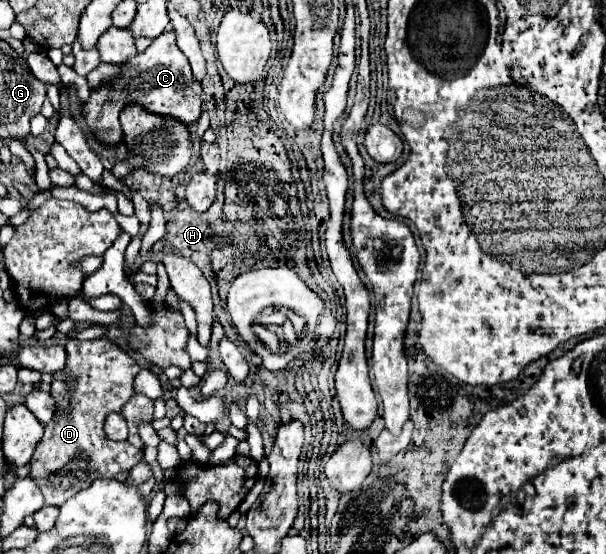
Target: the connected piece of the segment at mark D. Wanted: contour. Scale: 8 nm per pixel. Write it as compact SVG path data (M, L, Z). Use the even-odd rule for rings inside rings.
M103 338L69 340L65 344L65 350L67 350L65 368L61 372L55 372L53 382L51 382L51 394L55 398L55 414L53 414L51 422L45 426L45 434L39 440L39 444L33 452L33 458L29 462L29 466L31 466L29 478L37 480L37 486L41 488L41 492L45 496L45 504L49 504L49 506L61 506L65 500L69 500L77 492L89 488L97 478L115 478L115 480L125 482L129 468L139 464L144 456L143 449L136 448L128 441L113 442L103 432L107 414L121 412L121 408L133 396L133 380L139 374L139 366L135 364L135 360L127 352L119 350L115 344L111 344L109 340L103 340Z

